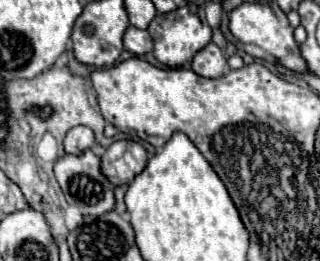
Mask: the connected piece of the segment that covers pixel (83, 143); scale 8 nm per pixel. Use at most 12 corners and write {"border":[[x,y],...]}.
{"border":[[74,127],[64,139],[66,153],[96,149],[90,127]]}

